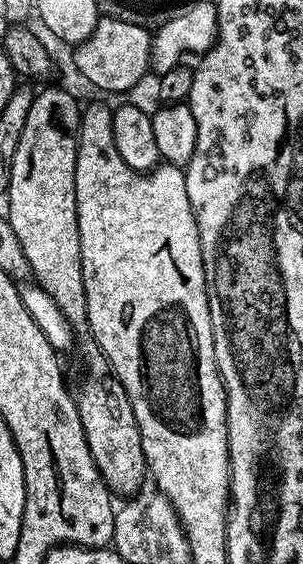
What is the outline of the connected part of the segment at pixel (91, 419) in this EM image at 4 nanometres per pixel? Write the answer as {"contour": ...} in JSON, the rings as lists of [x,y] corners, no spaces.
{"contour":[[[84,341],[83,353],[87,356],[87,369],[95,377],[85,378],[79,393],[77,389],[74,394],[81,427],[85,431],[93,463],[103,476],[103,482],[107,484],[108,489],[115,495],[134,495],[144,488],[143,480],[146,482],[149,477],[145,451],[141,447],[141,431],[137,427],[129,395],[125,395],[125,387],[121,387],[121,383],[114,375],[108,375],[106,357],[99,352],[99,347],[94,341]]]}

